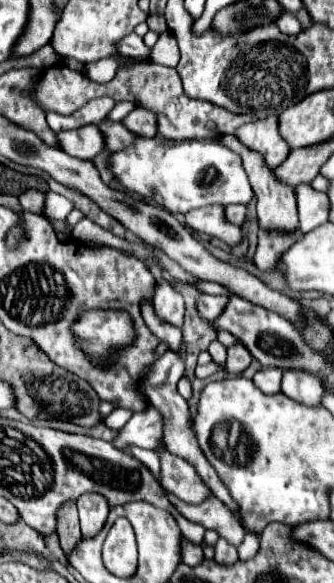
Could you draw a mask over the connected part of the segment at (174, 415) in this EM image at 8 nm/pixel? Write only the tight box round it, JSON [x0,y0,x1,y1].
[141,351,241,521]

